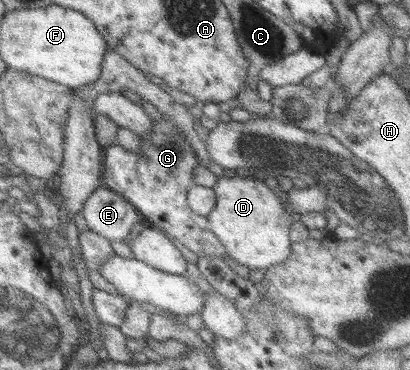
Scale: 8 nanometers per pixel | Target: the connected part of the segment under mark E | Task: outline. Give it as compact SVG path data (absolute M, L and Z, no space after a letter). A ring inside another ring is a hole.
M97 188L82 204L80 212L88 230L109 243L125 241L131 226L142 221L127 200L105 188Z

